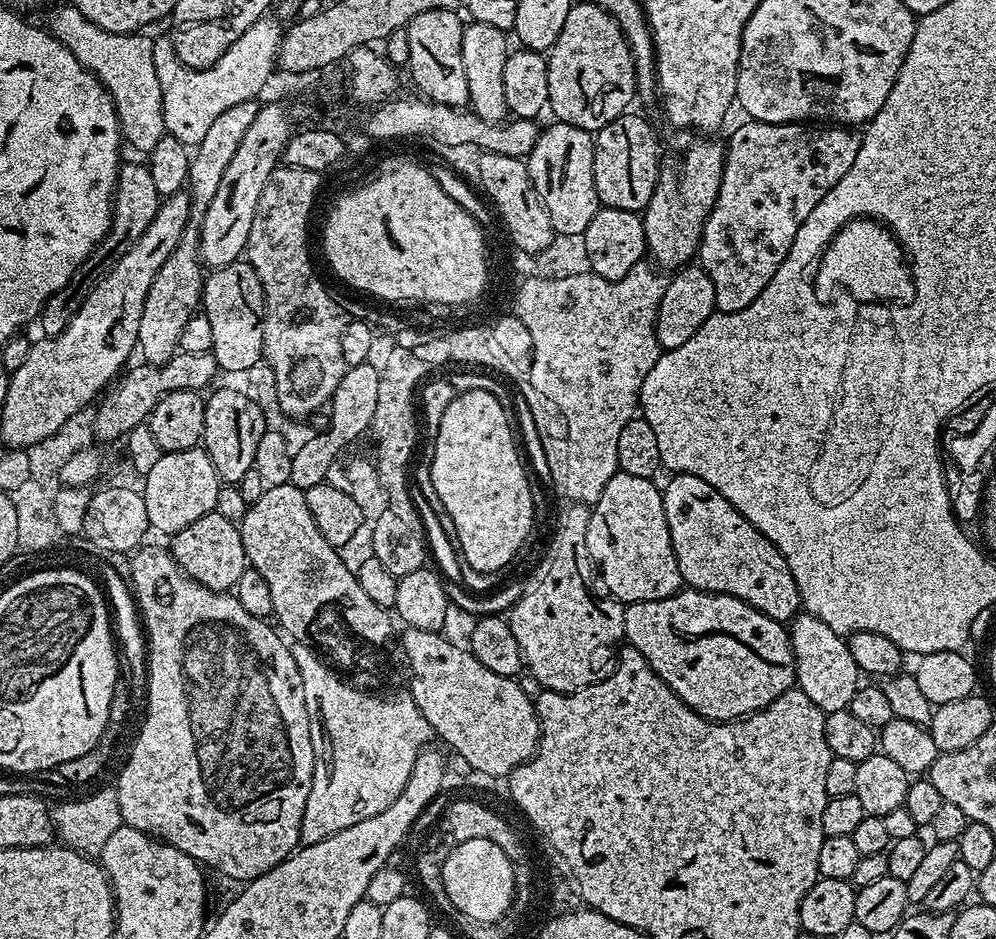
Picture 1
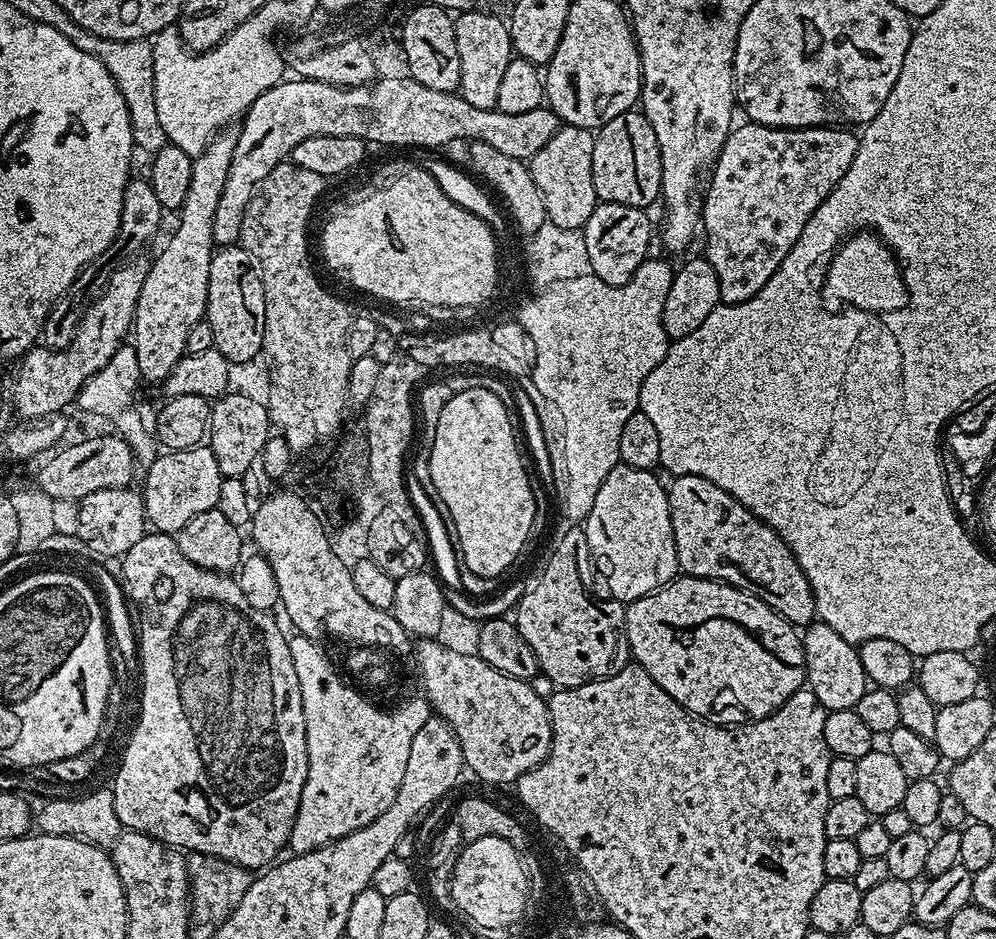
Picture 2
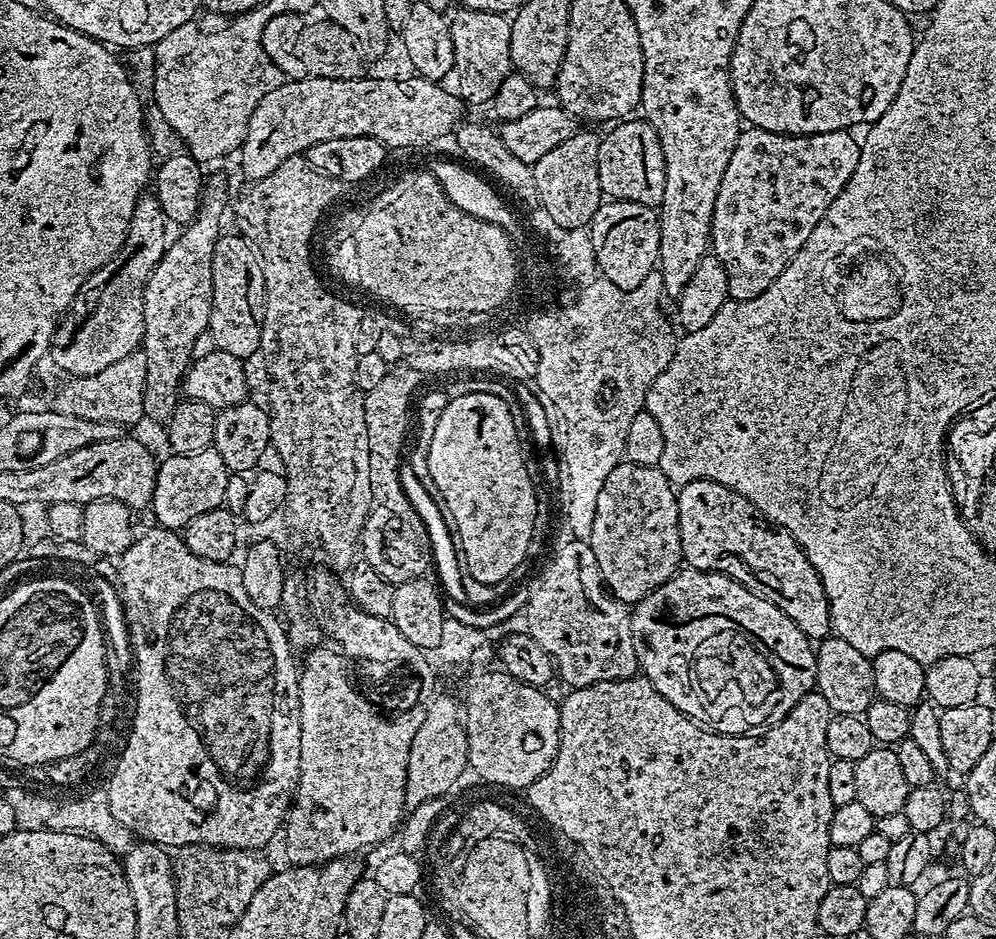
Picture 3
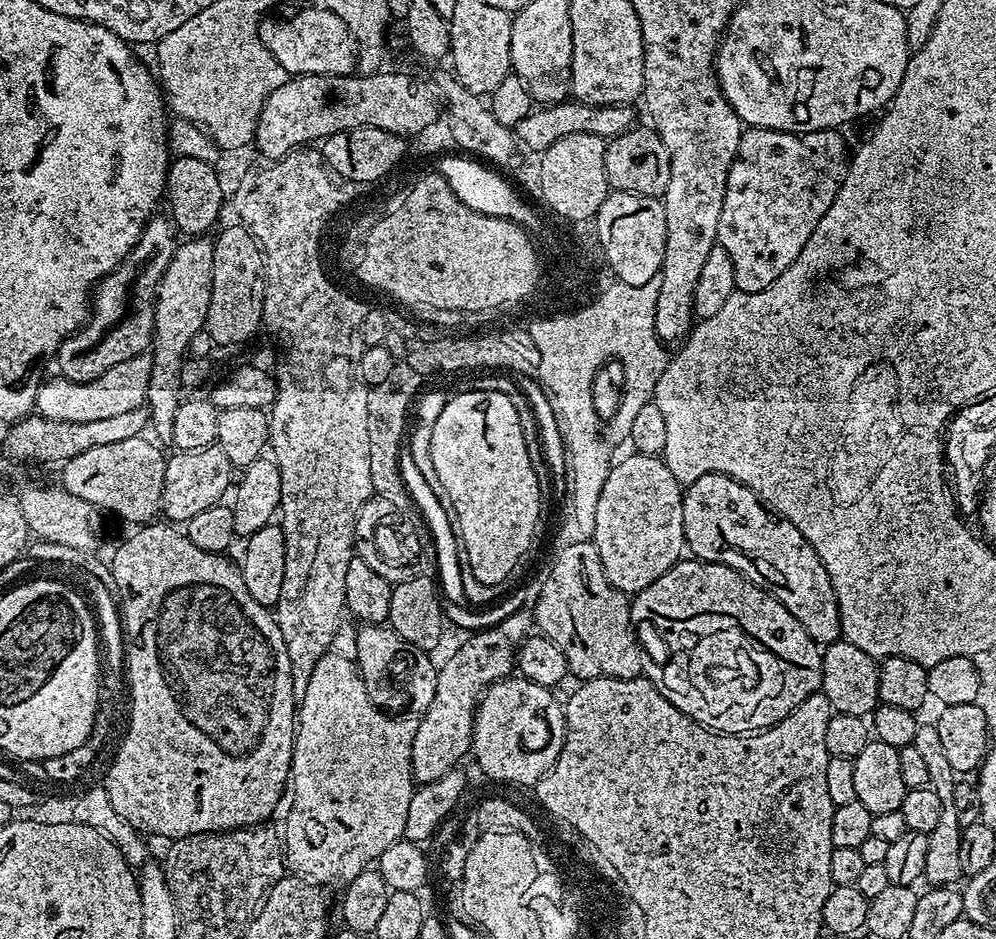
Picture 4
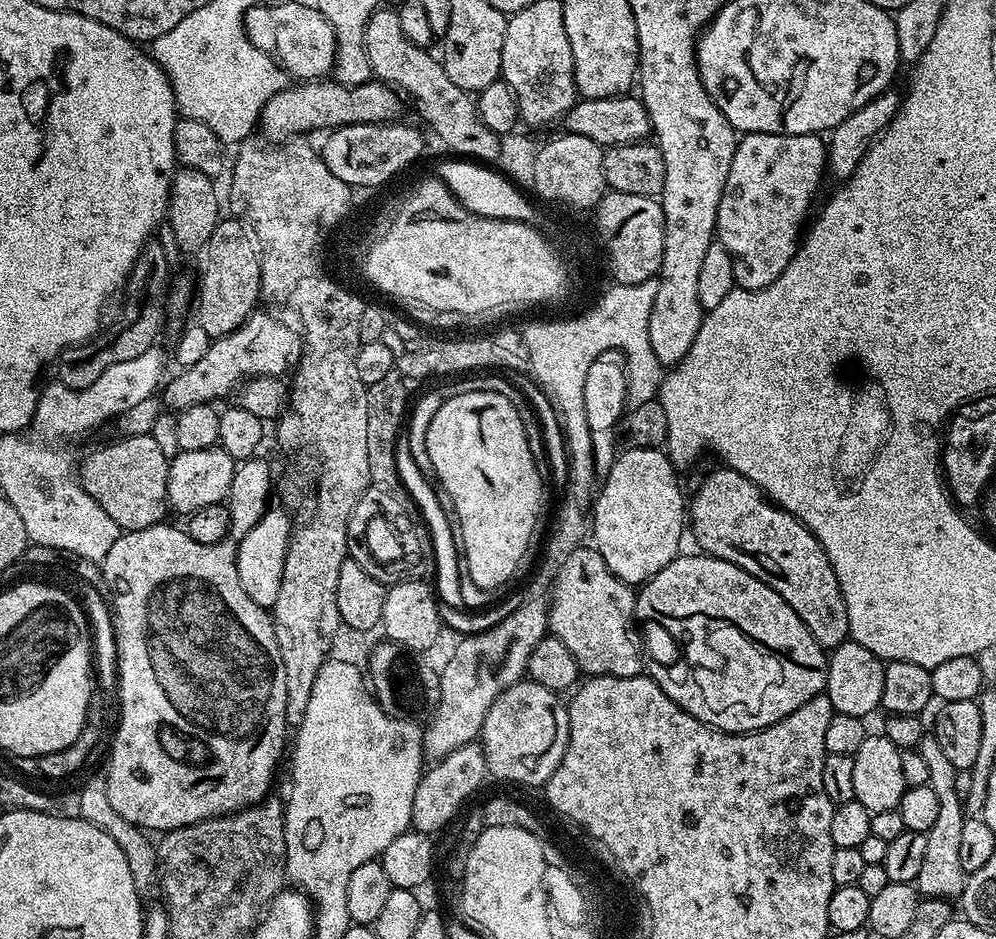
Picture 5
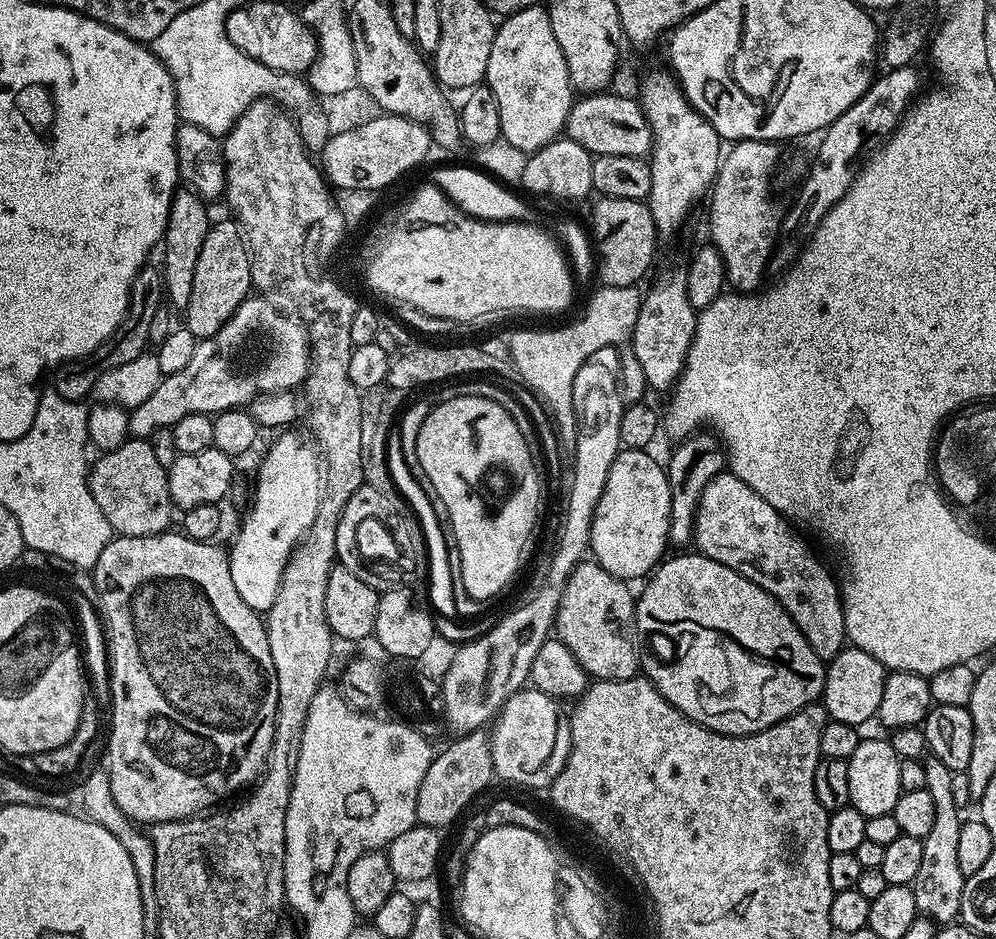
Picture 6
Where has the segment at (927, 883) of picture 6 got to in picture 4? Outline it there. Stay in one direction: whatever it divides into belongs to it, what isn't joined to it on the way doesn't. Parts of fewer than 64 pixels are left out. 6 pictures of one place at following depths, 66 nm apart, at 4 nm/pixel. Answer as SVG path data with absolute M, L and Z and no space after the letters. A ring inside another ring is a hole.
M921 723L918 734L914 738L913 746L918 750L918 755L926 762L930 770L930 786L942 798L942 815L938 818L938 826L928 833L928 845L926 846L926 866L923 879L932 886L952 886L961 879L961 862L958 858L958 850L962 847L962 813L956 809L954 802L954 786L958 779L958 773L950 766L942 747L942 741L938 738L938 730L935 723Z

